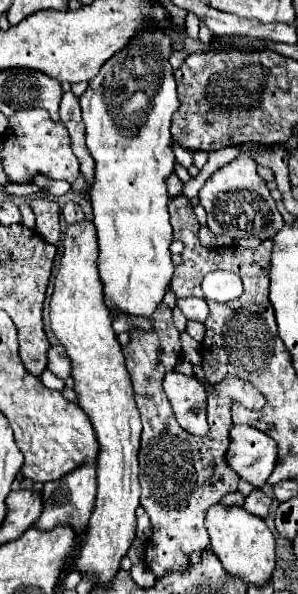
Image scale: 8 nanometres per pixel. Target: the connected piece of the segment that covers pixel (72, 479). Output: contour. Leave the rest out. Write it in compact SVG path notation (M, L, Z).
M95 463L79 465L77 469L73 469L73 473L67 473L57 481L47 481L43 487L43 513L33 527L45 531L53 529L53 525L73 525L77 533L83 533L87 529L87 521L95 505L95 471Z

